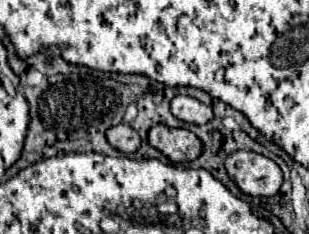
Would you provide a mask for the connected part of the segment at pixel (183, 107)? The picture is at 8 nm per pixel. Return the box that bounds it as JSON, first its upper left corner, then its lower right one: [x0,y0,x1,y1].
[171,95,213,125]

